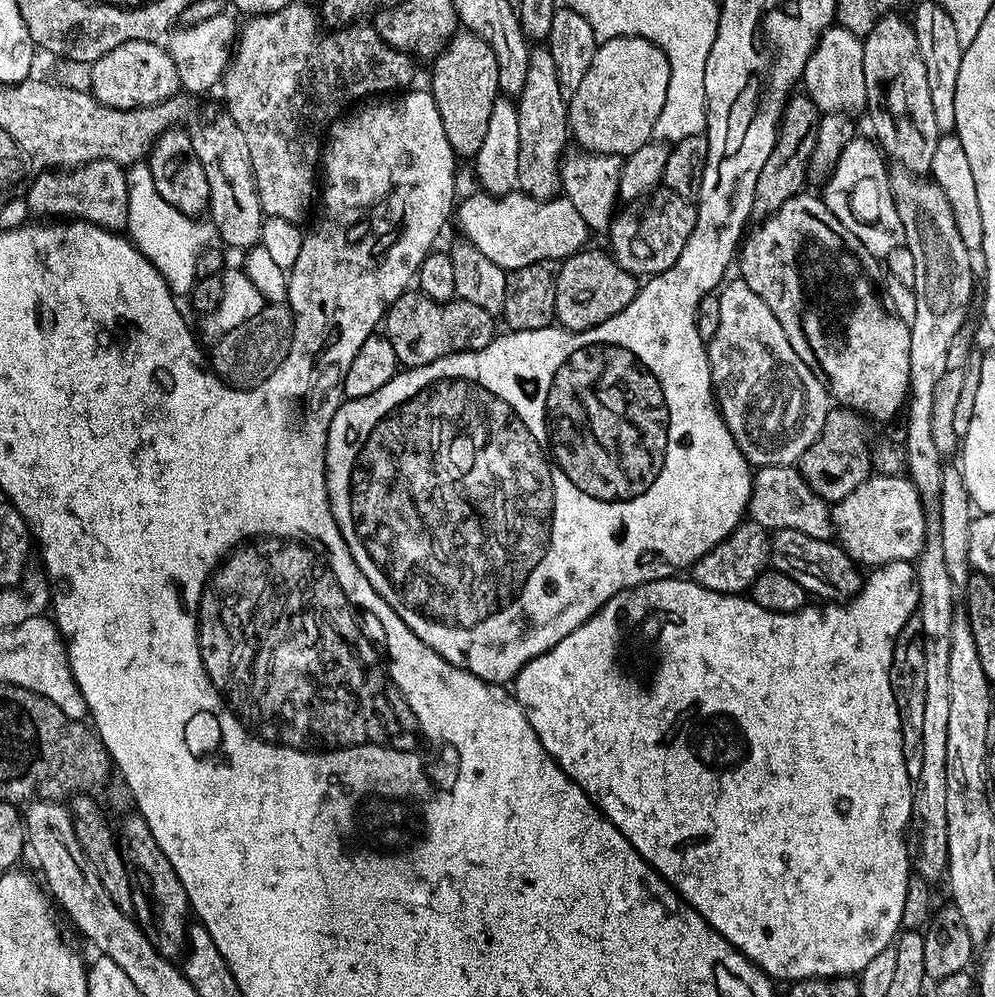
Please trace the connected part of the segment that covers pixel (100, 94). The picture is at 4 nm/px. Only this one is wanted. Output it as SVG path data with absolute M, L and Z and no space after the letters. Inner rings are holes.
M131 40L110 50L102 58L92 61L90 71L92 95L98 103L111 108L150 108L163 100L173 99L181 91L172 56L159 43L150 40Z

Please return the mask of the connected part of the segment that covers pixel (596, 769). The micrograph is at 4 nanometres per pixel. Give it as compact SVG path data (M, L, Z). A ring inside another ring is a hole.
M895 560L889 564L882 564L871 569L863 581L862 587L851 600L847 602L828 602L824 608L812 608L805 606L798 612L771 612L762 606L758 606L747 595L727 596L724 592L715 592L704 588L687 579L675 580L651 580L640 584L637 588L625 588L616 596L602 605L595 616L589 618L578 630L566 634L558 646L554 646L546 654L536 656L524 669L516 675L514 681L514 695L534 734L542 742L542 746L554 758L557 766L563 770L577 784L582 791L592 799L593 804L607 816L610 822L618 830L622 830L629 842L642 854L642 858L651 866L669 886L675 888L680 899L697 912L707 924L717 930L723 929L723 924L736 924L736 936L734 943L736 948L748 960L755 962L773 981L809 980L815 976L856 976L870 961L886 950L895 941L901 931L902 905L906 902L906 890L908 889L908 877L910 875L910 861L908 859L908 845L906 843L906 829L912 819L912 797L914 795L914 780L908 775L906 762L904 761L904 736L900 732L900 711L894 698L894 690L890 682L892 673L892 655L896 645L896 636L906 626L908 620L917 615L920 607L920 584L916 580L916 569L909 561Z

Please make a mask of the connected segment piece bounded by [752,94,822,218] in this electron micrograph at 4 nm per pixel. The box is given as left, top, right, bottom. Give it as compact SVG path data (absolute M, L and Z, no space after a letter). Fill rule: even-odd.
M793 94L788 97L788 102L784 105L784 115L780 118L780 131L776 133L774 150L770 150L770 158L766 158L766 166L762 166L762 174L758 174L758 186L754 190L752 203L753 217L771 216L773 212L779 210L782 202L805 191L804 180L809 179L808 163L818 142L821 115L820 107L807 94Z

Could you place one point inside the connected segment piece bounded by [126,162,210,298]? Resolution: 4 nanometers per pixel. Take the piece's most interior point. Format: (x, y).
(173, 242)

